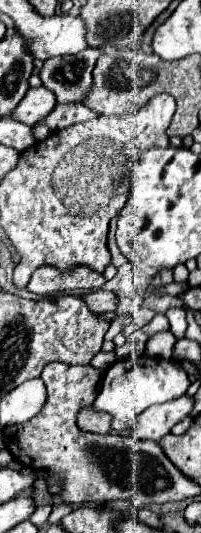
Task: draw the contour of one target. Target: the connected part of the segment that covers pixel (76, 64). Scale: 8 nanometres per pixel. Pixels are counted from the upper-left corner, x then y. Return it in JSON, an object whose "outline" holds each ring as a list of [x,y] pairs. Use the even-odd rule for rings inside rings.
{"outline":[[[84,48],[76,56],[50,58],[44,62],[44,68],[40,70],[40,78],[44,86],[56,94],[56,100],[60,104],[82,104],[88,92],[92,90],[92,68],[100,56],[102,56],[100,48]]]}

